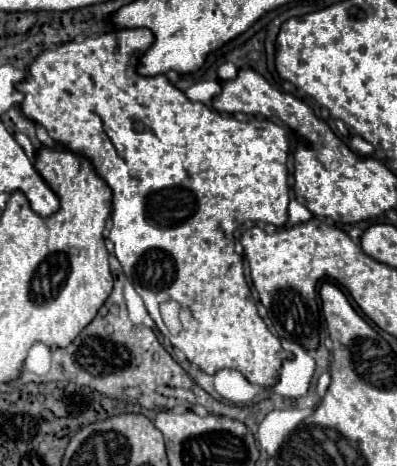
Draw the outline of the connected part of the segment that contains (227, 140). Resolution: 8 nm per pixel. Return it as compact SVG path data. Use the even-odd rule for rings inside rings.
M123 28L123 30L111 30L96 36L78 36L76 40L67 42L67 44L59 44L57 48L45 50L41 52L33 64L29 66L27 78L25 82L17 84L17 90L23 92L25 100L21 102L21 110L23 114L33 120L35 124L41 124L49 136L63 148L77 152L81 156L85 156L93 166L95 172L105 180L105 184L111 188L113 196L111 196L111 220L113 220L113 228L109 230L109 240L115 244L115 256L121 262L121 268L127 276L127 280L133 284L133 288L137 290L137 294L143 298L143 304L147 308L147 312L151 314L151 318L155 320L157 328L171 340L173 348L185 352L187 360L191 364L195 364L197 368L201 368L207 374L215 374L223 368L231 368L231 370L239 370L251 384L261 386L261 388L271 388L277 384L277 374L281 368L281 342L277 336L271 334L271 330L265 326L263 318L257 314L257 306L253 302L251 292L241 264L241 256L235 254L233 250L233 232L245 222L245 220L255 220L255 222L267 222L267 224L275 224L275 226L283 226L287 224L287 204L289 204L289 188L287 188L287 150L289 150L289 140L287 140L287 132L285 128L273 124L271 120L265 118L251 118L247 122L241 122L233 116L221 116L217 110L213 112L211 108L207 108L201 102L191 102L181 90L177 90L167 76L139 76L135 72L135 64L139 62L139 58L143 56L143 52L153 44L153 32L147 28ZM161 300L175 300L179 304L179 322L181 322L181 332L177 336L171 336L165 328L165 324L161 322L159 316L159 302Z

